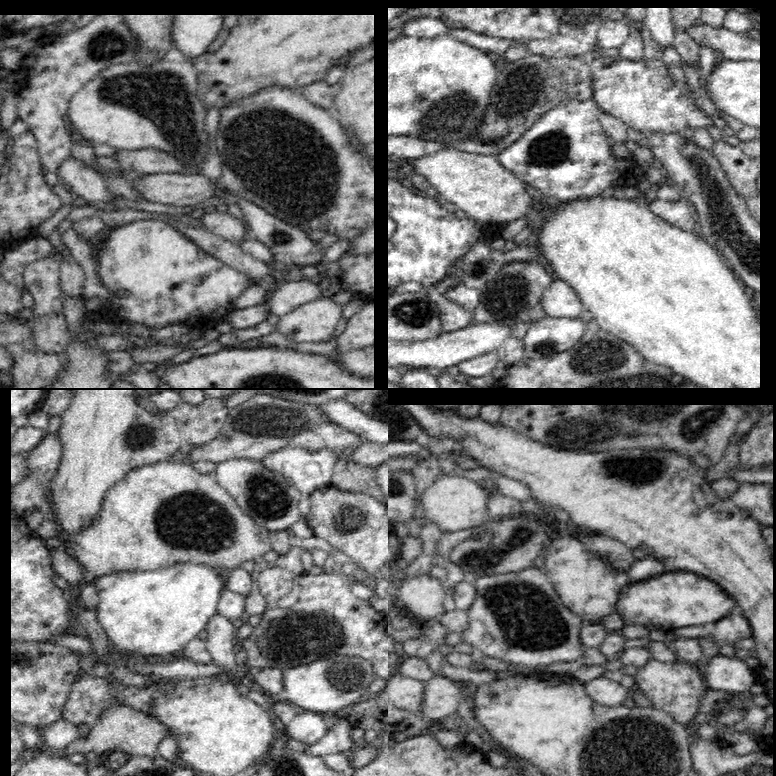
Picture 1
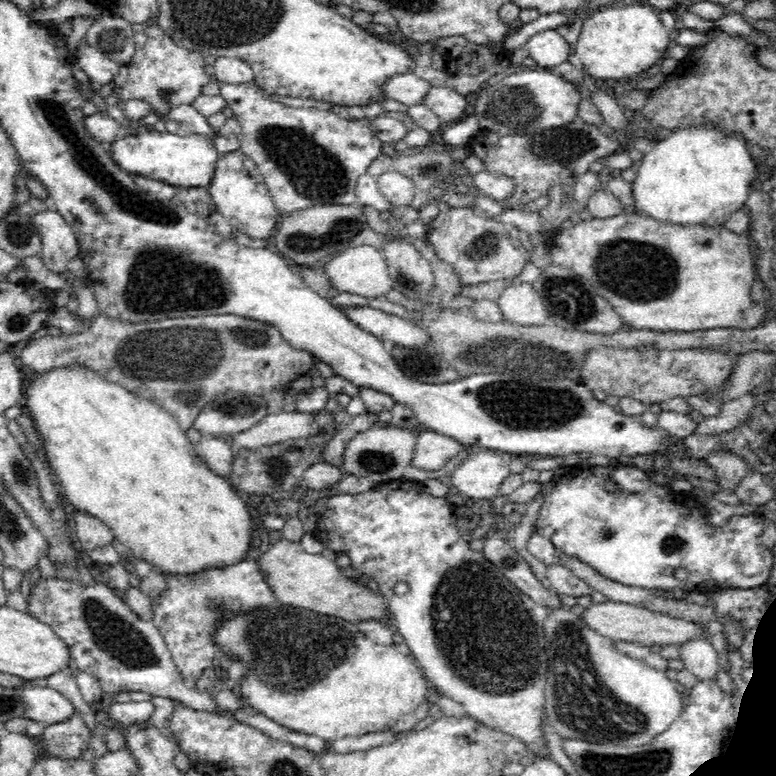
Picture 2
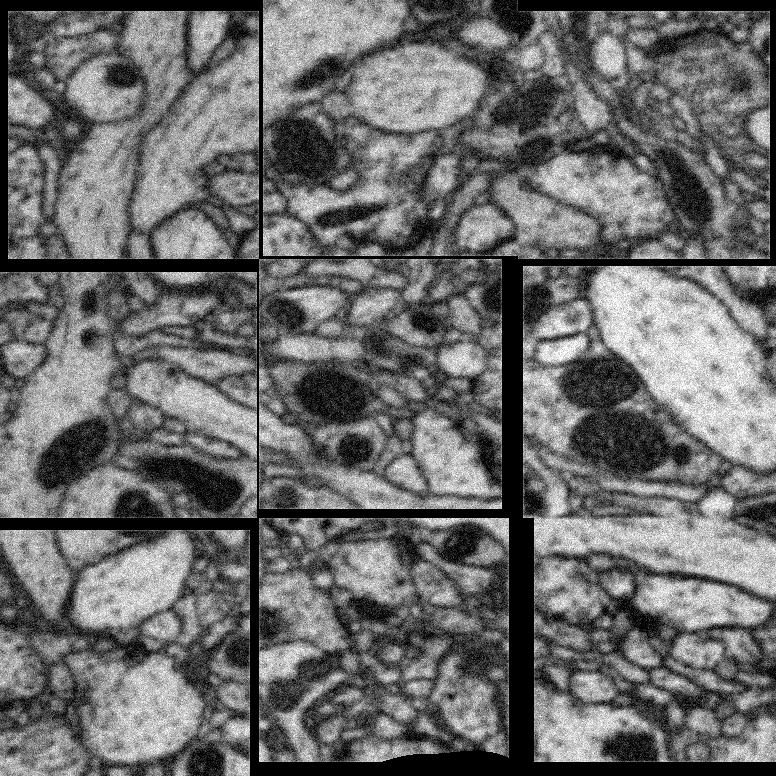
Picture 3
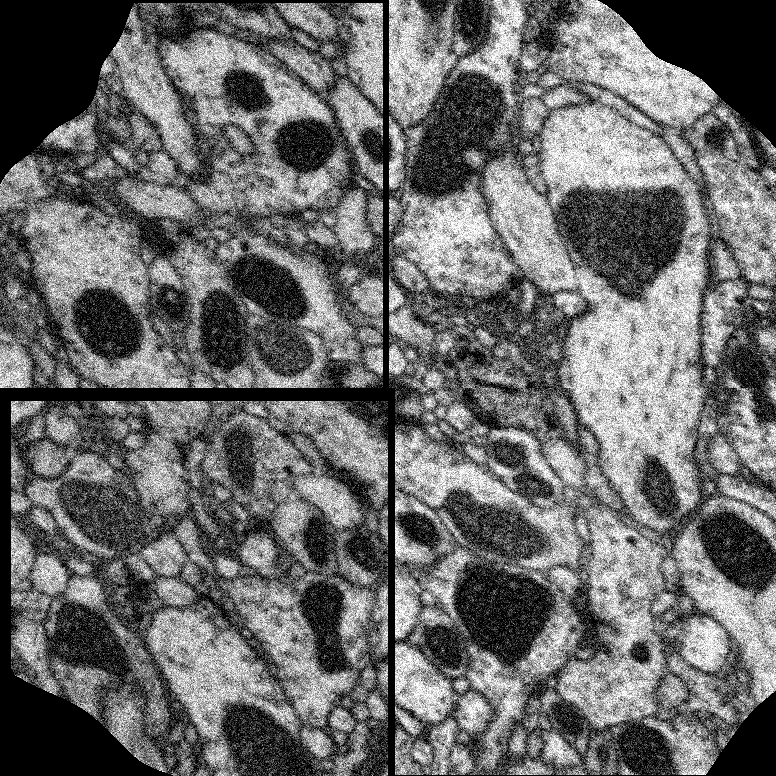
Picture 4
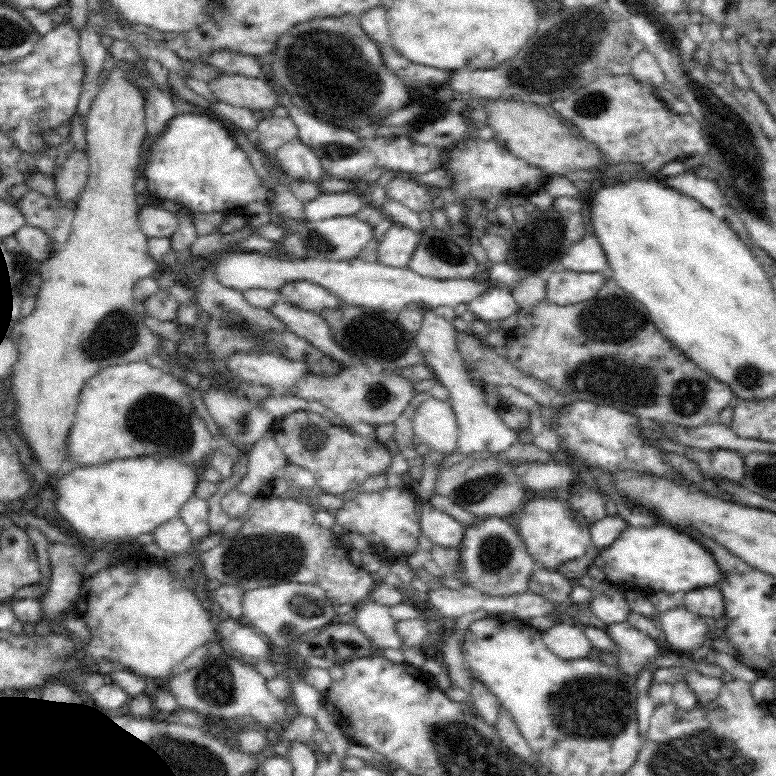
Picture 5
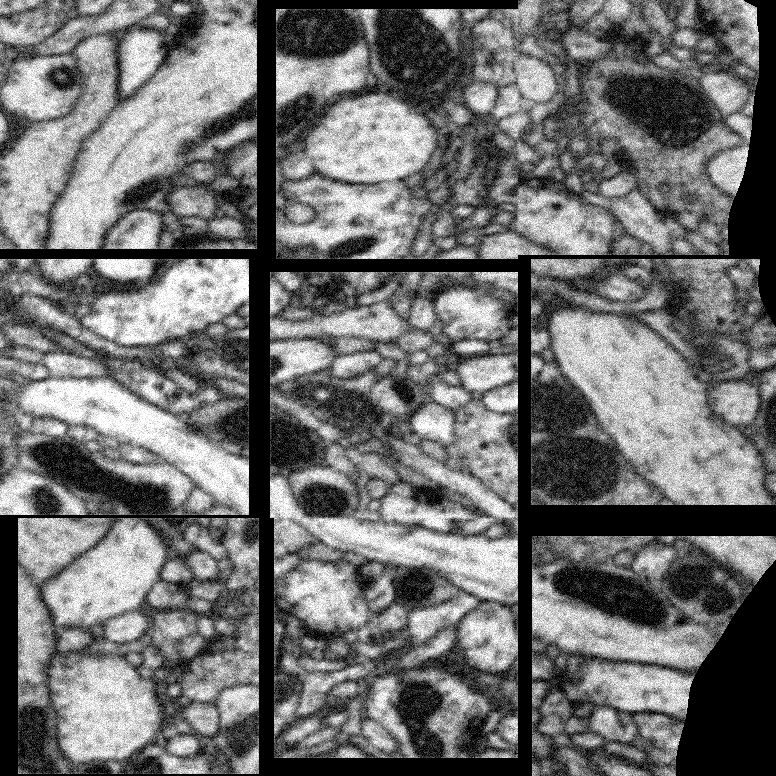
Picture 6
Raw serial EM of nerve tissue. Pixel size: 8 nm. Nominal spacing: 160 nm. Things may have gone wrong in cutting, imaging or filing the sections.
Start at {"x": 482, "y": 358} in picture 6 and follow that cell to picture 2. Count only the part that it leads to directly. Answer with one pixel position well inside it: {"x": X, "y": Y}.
{"x": 217, "y": 454}

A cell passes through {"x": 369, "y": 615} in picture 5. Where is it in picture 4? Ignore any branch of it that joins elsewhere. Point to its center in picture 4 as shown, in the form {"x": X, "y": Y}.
{"x": 166, "y": 557}

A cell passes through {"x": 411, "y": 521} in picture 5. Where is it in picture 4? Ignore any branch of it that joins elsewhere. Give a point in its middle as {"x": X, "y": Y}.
{"x": 259, "y": 551}

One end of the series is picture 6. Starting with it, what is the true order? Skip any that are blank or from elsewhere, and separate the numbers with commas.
6, 3, 5, 1, 2, 4

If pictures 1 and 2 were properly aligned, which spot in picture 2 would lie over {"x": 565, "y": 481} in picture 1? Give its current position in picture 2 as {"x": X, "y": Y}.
{"x": 245, "y": 285}

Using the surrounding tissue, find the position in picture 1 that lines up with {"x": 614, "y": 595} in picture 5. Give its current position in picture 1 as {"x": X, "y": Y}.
{"x": 652, "y": 641}

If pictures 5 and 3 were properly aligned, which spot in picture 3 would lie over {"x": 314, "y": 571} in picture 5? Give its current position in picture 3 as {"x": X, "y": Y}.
{"x": 303, "y": 632}

